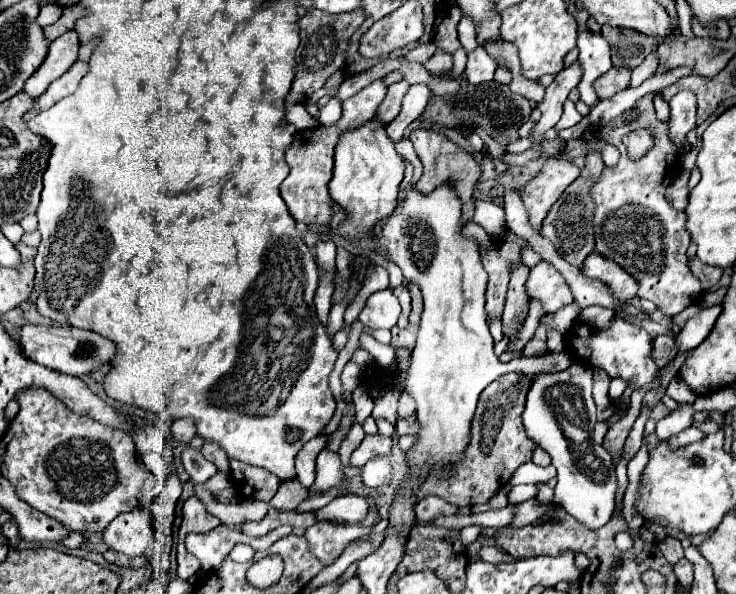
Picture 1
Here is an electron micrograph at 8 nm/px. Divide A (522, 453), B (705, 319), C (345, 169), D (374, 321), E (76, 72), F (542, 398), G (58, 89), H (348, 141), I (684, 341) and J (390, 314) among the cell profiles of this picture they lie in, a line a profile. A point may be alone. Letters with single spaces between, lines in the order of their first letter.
A
B I
C H
D J
E G
F

